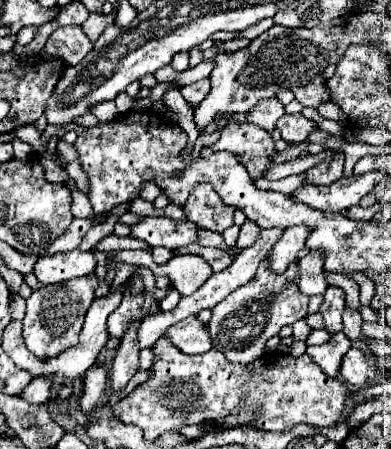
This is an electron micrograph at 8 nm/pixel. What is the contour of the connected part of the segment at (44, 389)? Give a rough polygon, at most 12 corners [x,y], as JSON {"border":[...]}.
{"border":[[33,378],[19,394],[31,404],[49,398],[49,380]]}

